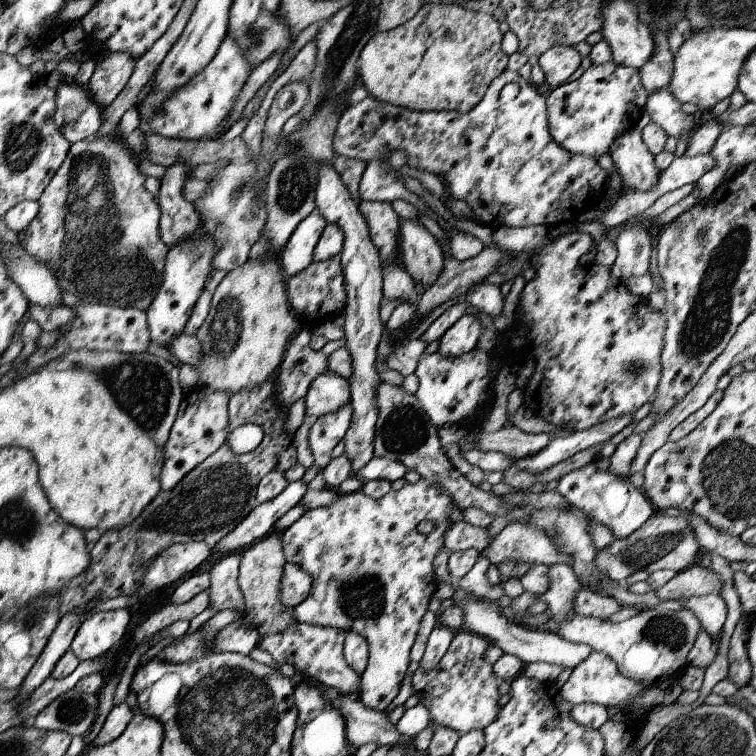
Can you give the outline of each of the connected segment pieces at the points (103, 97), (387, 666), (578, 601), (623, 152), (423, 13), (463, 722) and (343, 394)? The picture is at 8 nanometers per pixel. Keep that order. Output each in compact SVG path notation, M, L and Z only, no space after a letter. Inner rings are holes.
M112 52L98 59L88 82L89 90L93 94L92 100L98 106L110 106L128 84L136 62L126 52Z
M424 479L416 484L407 482L402 490L391 490L379 499L367 497L361 489L339 496L330 506L305 511L290 527L280 532L286 562L298 564L312 578L310 594L302 604L294 607L294 616L299 623L364 636L369 659L366 670L361 674L357 697L366 708L383 712L400 691L409 668L412 645L427 612L428 600L436 592L434 558L442 550L446 530L452 526L450 512L456 509L456 504L438 484ZM423 520L432 521L436 533L420 534L417 526Z
M580 587L576 598L572 600L575 612L586 618L607 619L622 610L623 605L618 603L614 597L598 596L584 587Z
M636 128L614 140L610 146L610 155L623 189L648 192L656 186L660 170L656 166L654 154L648 150L641 132Z
M455 3L424 4L409 21L386 32L376 31L359 57L359 81L368 95L397 107L429 112L454 110L470 112L480 104L495 78L507 69L508 58L502 48L503 34L492 14L466 10Z
M458 632L438 666L432 670L422 670L422 666L418 665L411 682L412 693L428 709L433 724L442 724L460 734L468 734L471 730L484 730L498 718L498 712L502 710L498 704L502 697L498 691L500 680L494 676L493 664L484 660L484 652L489 645L478 634Z
M330 370L316 376L305 397L305 414L317 418L351 404L352 398L349 382Z

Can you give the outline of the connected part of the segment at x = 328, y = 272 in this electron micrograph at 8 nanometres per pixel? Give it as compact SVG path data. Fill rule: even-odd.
M342 252L330 260L313 261L308 268L304 268L296 276L286 279L289 305L300 326L299 330L308 330L308 332L313 333L321 324L328 321L332 322L340 314L339 311L345 308L347 292L341 254Z

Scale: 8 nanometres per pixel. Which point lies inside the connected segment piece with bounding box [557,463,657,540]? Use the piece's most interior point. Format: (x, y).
(611, 500)

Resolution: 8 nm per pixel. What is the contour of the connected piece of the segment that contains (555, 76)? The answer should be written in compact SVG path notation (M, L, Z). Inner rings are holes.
M556 45L537 59L544 72L545 82L555 89L568 82L568 78L580 68L582 56L574 46Z

